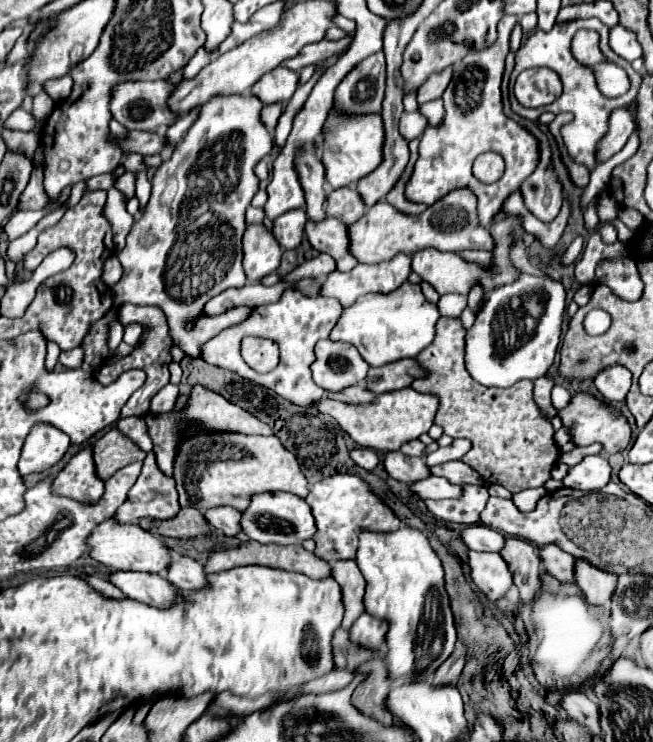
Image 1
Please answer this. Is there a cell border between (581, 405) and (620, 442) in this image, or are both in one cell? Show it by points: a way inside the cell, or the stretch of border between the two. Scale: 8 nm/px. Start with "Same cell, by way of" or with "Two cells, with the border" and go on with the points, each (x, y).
Same cell, by way of (606, 422)

